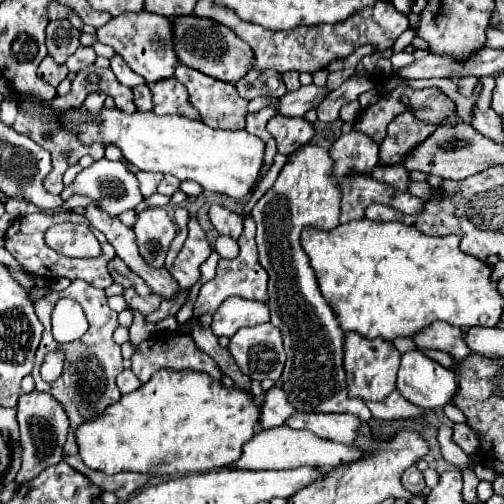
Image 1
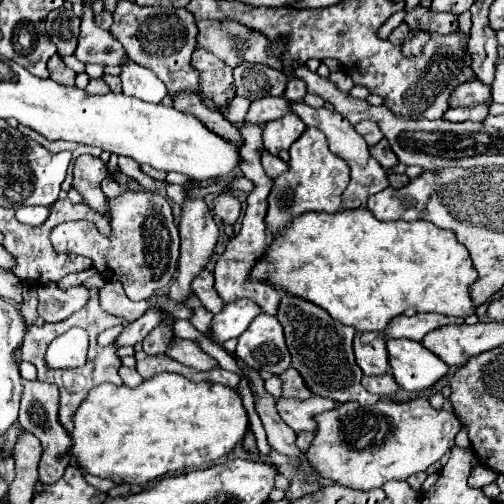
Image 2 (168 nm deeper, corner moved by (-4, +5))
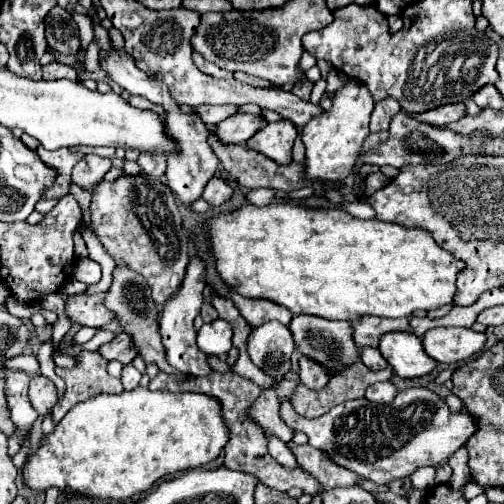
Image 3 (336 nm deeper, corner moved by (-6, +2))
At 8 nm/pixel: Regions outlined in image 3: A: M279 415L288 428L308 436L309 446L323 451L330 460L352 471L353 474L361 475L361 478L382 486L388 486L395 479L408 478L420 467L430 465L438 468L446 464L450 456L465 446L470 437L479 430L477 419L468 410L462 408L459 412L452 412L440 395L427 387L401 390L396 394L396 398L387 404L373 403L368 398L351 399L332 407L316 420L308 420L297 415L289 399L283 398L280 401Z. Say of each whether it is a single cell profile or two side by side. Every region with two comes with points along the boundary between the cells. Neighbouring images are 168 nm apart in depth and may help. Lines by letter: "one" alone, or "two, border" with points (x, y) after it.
A: one

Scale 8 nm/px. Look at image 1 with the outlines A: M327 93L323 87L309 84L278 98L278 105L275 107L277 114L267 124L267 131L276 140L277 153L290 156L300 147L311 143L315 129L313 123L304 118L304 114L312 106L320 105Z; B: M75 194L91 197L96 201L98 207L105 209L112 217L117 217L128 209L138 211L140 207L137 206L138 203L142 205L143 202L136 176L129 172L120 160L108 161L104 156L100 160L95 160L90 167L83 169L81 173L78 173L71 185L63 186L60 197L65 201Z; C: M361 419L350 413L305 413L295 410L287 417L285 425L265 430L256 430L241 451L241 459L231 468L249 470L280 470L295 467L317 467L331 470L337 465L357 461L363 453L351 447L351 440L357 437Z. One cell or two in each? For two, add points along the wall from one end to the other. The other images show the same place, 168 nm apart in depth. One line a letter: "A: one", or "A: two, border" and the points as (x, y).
A: two, border (276, 114), (301, 116), (303, 118)
B: one
C: two, border (285, 425), (293, 429), (306, 429), (323, 439), (350, 444)

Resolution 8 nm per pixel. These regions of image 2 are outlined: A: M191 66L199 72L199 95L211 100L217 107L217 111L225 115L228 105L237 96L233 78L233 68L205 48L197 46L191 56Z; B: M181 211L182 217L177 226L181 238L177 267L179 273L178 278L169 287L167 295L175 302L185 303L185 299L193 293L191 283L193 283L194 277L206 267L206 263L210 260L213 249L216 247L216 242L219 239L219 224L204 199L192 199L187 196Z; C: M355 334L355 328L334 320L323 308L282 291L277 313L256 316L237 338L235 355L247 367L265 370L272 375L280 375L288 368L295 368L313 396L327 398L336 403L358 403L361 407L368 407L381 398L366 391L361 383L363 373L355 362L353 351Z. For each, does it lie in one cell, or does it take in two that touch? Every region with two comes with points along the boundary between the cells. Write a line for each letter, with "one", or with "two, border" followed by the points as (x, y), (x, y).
A: one
B: one
C: two, border (275, 315), (282, 328), (291, 367)

